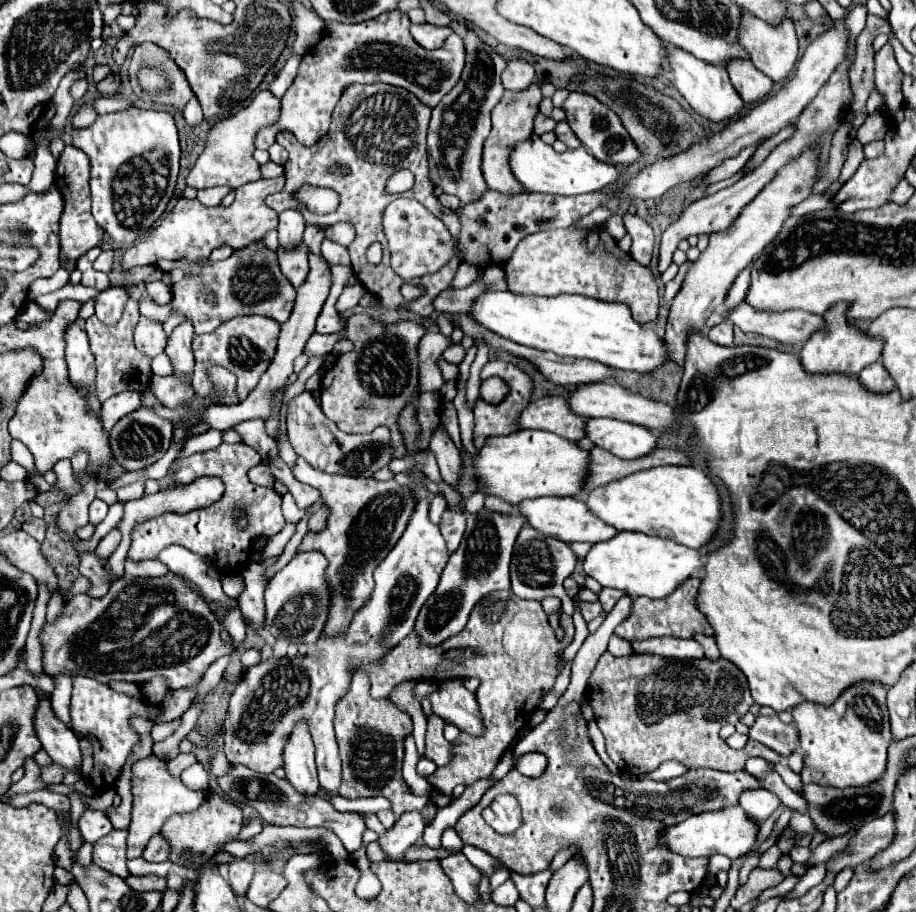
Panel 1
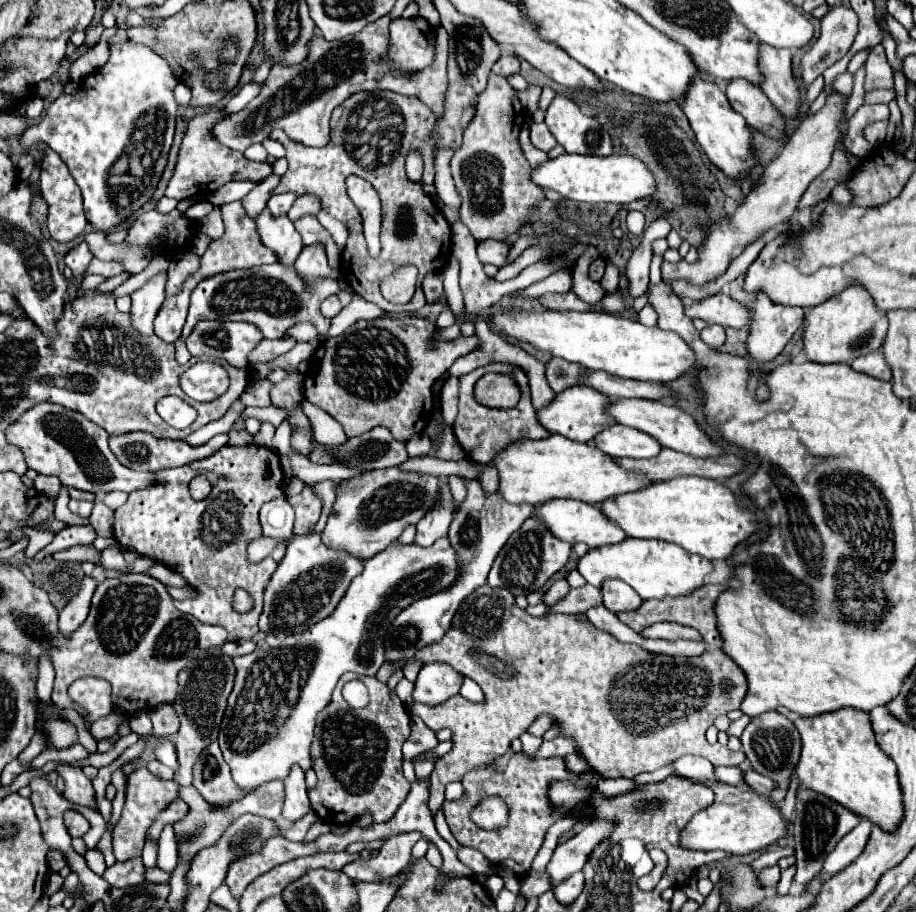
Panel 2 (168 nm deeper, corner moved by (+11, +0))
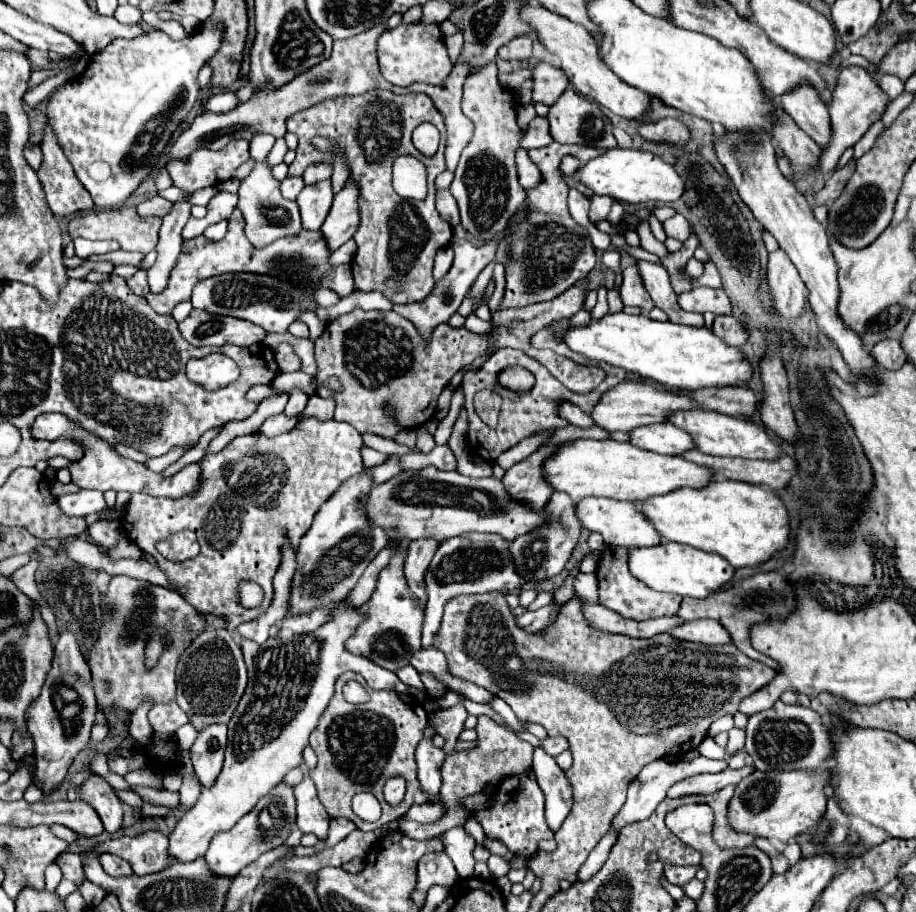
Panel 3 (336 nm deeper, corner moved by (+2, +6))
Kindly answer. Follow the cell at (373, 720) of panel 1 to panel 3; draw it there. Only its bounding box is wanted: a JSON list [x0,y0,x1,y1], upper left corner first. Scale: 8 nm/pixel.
[308,673,438,831]

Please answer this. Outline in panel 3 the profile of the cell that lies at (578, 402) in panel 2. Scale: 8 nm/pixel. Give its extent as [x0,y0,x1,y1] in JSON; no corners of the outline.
[592,381,698,431]

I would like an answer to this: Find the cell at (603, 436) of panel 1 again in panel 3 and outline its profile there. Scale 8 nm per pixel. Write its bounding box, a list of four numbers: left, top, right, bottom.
[630,423,696,455]

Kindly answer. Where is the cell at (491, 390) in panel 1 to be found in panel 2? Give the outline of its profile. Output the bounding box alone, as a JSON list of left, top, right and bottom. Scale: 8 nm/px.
[475,373,519,407]

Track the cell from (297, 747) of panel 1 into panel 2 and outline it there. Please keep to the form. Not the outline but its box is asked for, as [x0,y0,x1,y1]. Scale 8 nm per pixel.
[283,765,309,821]

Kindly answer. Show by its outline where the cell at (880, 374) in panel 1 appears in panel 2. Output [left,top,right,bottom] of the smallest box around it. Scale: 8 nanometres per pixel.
[851,351,891,381]

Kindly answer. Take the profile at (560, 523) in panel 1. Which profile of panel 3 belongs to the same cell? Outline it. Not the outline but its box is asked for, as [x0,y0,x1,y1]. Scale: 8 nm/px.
[576,497,662,549]

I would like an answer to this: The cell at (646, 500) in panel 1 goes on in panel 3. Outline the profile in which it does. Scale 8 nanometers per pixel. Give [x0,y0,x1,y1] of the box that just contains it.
[644,481,790,567]

